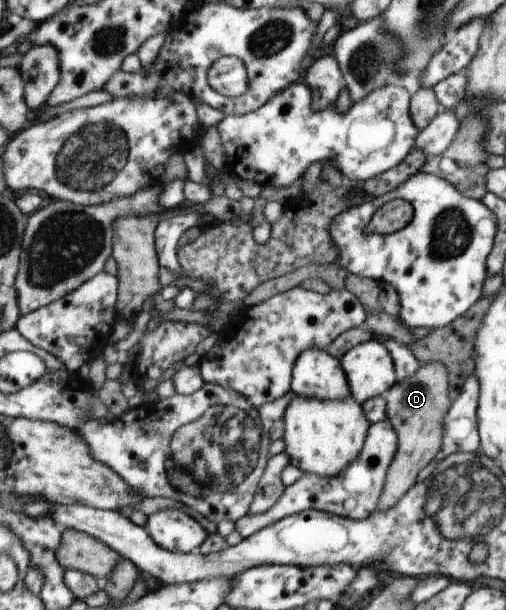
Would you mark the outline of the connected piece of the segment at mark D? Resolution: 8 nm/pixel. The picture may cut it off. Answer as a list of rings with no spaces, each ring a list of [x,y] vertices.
[[[439,361],[419,363],[413,375],[396,381],[383,395],[386,403],[386,420],[391,423],[397,435],[397,451],[387,467],[385,483],[377,500],[376,511],[385,511],[401,501],[407,490],[413,486],[417,472],[425,467],[442,447],[444,422],[450,410],[447,399],[447,370]]]

